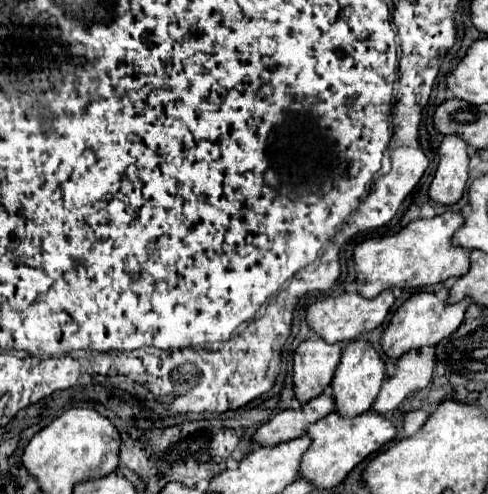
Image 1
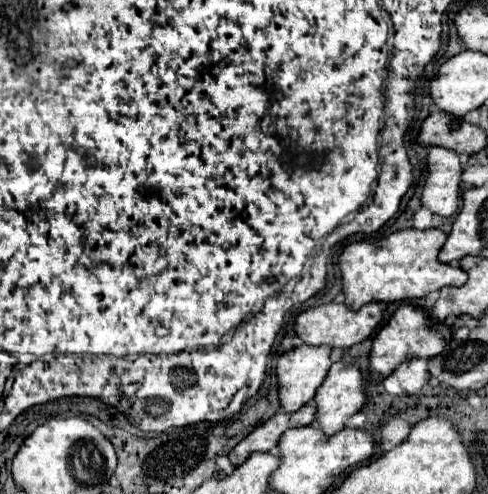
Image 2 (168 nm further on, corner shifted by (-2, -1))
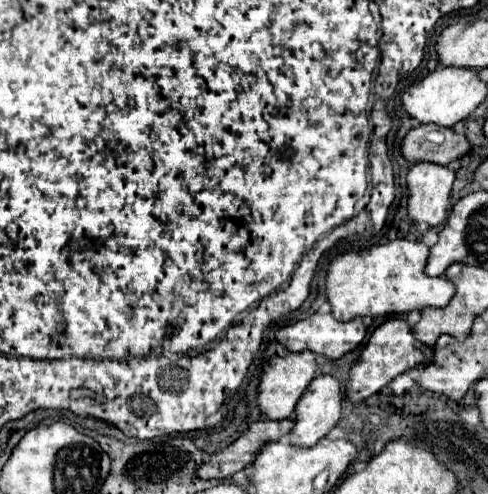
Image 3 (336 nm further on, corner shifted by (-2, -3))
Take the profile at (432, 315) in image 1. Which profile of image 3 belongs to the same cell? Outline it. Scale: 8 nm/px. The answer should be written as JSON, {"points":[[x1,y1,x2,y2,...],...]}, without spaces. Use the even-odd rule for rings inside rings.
{"points":[[391,318,387,322,383,322,379,328,375,328,375,332,371,334,367,346,363,348,359,360,355,362,355,366,349,372,349,382,347,382,347,396,351,398,351,402,363,402,369,396,381,392,383,386,387,386,395,376,417,368,417,366,425,366,431,362,429,352,425,354,421,350,421,344,415,340,411,326,407,324,405,318]]}

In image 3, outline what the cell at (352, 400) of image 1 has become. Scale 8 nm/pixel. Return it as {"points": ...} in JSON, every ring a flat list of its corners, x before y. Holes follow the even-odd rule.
{"points":[[319,374,295,408,295,428,289,442,295,446,313,446,325,438,341,418,343,388,335,376]]}

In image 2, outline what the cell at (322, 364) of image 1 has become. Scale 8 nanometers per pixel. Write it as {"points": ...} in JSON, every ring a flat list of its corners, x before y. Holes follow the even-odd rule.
{"points":[[301,344,299,348,279,356,277,362,277,390,279,390,279,402,285,412,295,412,301,406,305,406,309,400,313,400,317,388,325,380,331,366,331,346,309,346]]}

